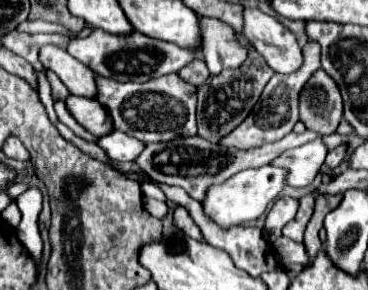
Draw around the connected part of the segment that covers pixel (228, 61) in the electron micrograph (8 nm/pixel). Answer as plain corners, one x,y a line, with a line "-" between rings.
200,17
204,31
204,61
212,75
224,69
238,69
246,61
248,53
234,41
234,29
218,19

